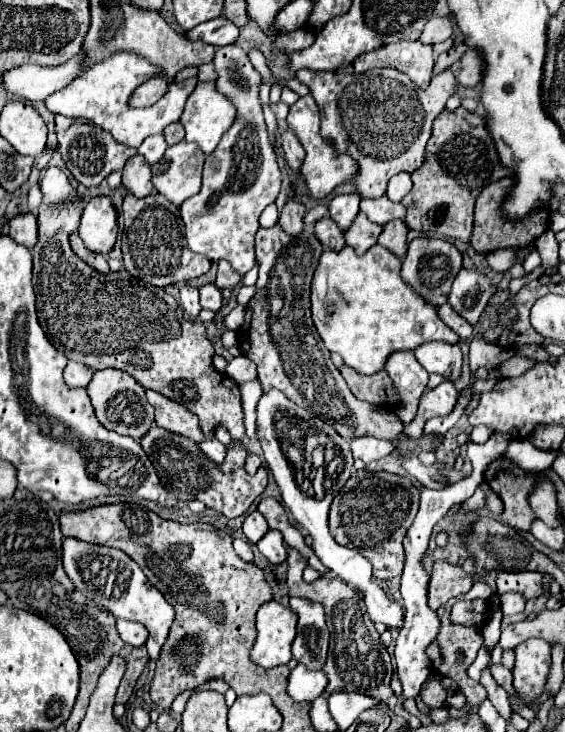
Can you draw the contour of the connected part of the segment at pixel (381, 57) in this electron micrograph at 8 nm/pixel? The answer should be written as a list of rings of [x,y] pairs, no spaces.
[[[401,40],[395,44],[381,46],[379,50],[361,54],[355,58],[353,68],[355,72],[365,72],[371,68],[397,68],[405,72],[419,88],[427,88],[431,82],[433,72],[433,46],[425,46],[419,40]]]

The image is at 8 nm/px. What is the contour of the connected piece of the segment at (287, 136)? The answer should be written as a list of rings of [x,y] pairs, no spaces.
[[[287,128],[281,138],[283,138],[281,146],[283,146],[283,150],[285,150],[285,160],[287,160],[287,164],[289,164],[295,172],[299,172],[299,168],[301,168],[301,164],[303,164],[303,158],[305,158],[305,150],[303,150],[299,138],[295,136],[295,132],[293,132],[291,128]]]

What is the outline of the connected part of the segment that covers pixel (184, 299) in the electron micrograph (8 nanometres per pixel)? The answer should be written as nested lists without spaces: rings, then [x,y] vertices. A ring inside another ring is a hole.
[[[181,286],[181,306],[189,316],[199,316],[201,304],[199,304],[199,290],[193,286]]]

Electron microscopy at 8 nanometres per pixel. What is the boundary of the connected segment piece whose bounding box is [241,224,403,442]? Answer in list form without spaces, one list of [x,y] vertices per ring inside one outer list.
[[[275,224],[273,228],[267,228],[267,230],[261,228],[257,232],[255,252],[257,252],[257,260],[259,260],[259,280],[257,280],[257,292],[259,294],[251,302],[251,308],[249,308],[251,320],[247,320],[247,324],[243,326],[243,338],[241,340],[245,342],[243,354],[257,364],[259,382],[261,382],[263,390],[265,392],[271,390],[271,388],[281,390],[291,402],[309,410],[317,418],[323,418],[323,422],[333,426],[337,430],[337,434],[341,434],[345,438],[373,436],[373,438],[397,442],[397,436],[403,432],[403,422],[397,418],[397,414],[393,410],[385,410],[385,408],[379,410],[377,406],[373,406],[369,402],[361,402],[351,394],[341,372],[331,362],[329,350],[323,346],[323,340],[319,338],[315,324],[311,320],[309,288],[311,288],[311,278],[313,278],[315,266],[319,264],[319,254],[323,252],[323,246],[317,240],[317,236],[309,234],[309,232],[301,232],[299,236],[289,236],[281,230],[281,226]]]

